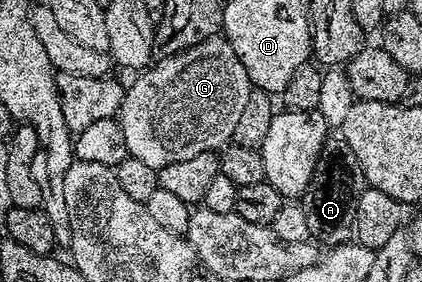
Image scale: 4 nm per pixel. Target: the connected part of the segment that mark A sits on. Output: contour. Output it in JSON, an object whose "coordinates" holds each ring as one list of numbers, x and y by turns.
{"coordinates":[[329,136,314,167,310,187,302,198,312,237,321,246,335,247,353,240,356,228,356,201,364,188,364,172,358,163,358,155,350,151,350,143,346,143,339,136]]}

